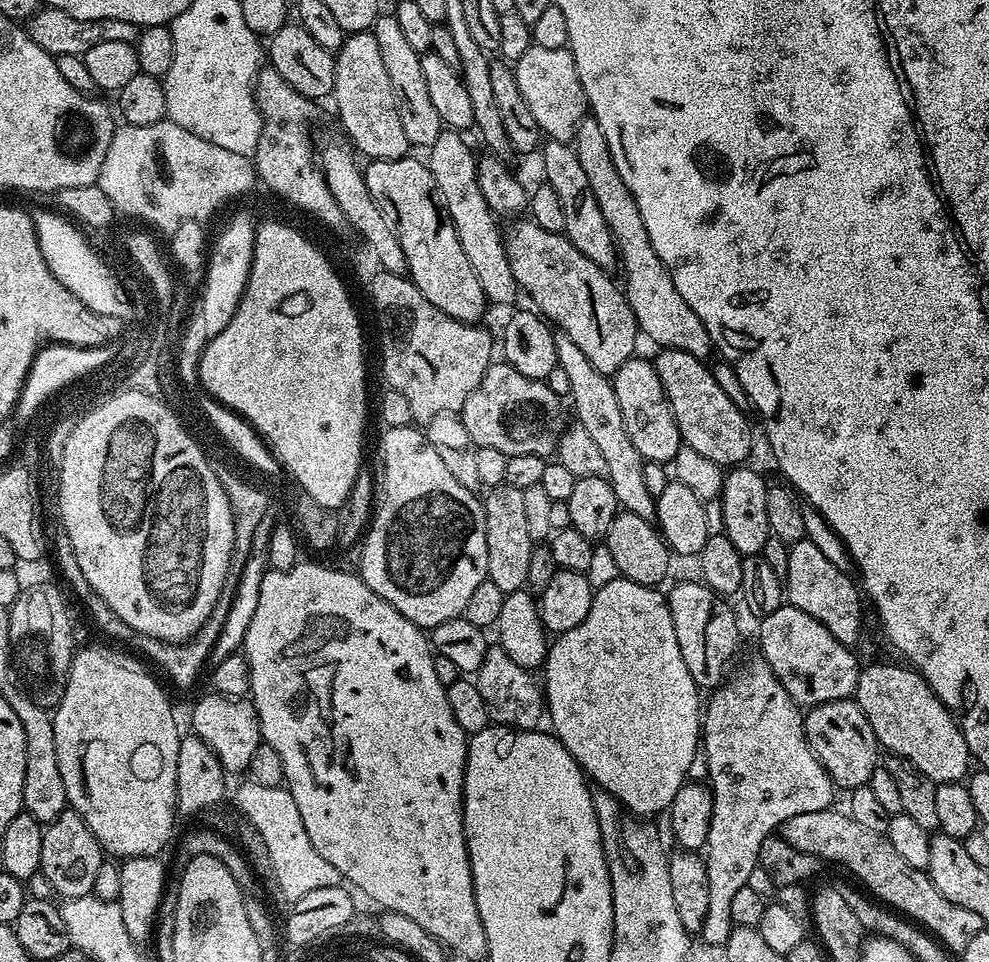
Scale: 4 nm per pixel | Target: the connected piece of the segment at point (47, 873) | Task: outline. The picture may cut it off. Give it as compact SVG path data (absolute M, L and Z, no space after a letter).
M65 808L56 820L44 828L39 875L43 876L53 893L60 895L61 901L93 895L94 878L104 861L104 849L96 841L94 834L90 834L86 822L82 822L82 818L73 808Z

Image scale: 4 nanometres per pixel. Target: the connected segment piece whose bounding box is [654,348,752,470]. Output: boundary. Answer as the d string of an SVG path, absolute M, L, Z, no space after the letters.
M660 348L654 356L654 363L658 370L658 378L662 378L662 390L666 390L666 398L670 402L670 410L674 414L674 422L680 431L683 447L698 450L710 462L719 464L728 470L733 466L740 466L752 452L752 428L748 425L745 409L739 408L726 396L725 391L714 380L711 367L705 361L694 358L694 354L686 354L686 350Z

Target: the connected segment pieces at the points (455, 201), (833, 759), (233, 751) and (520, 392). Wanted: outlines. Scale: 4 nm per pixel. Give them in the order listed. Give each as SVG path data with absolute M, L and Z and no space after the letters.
M441 130L431 148L427 149L426 163L436 183L444 211L452 220L454 234L458 234L458 242L462 242L462 250L466 253L470 266L474 266L474 274L478 274L478 282L482 286L486 298L493 305L512 304L516 300L516 292L518 296L518 285L514 278L514 270L510 270L510 262L504 249L505 233L496 225L498 217L495 212L490 210L490 206L486 202L486 194L482 194L482 186L478 186L477 153L472 153L471 146L460 136L463 135L456 130Z
M852 698L811 705L804 712L804 737L837 789L851 790L867 785L882 760L882 749L874 730Z
M211 695L202 697L193 706L191 735L202 738L202 742L214 750L214 758L218 758L222 770L229 777L243 777L250 766L250 757L262 742L256 708L248 698Z
M494 362L482 374L482 382L470 390L470 398L459 410L459 417L477 448L502 450L507 456L538 454L551 457L564 433L566 421L560 409L561 397L554 394L542 380L531 380L518 374L514 366Z

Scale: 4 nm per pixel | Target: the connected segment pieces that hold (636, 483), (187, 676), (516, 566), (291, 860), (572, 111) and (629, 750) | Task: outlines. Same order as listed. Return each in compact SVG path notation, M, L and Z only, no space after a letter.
M556 332L554 346L558 350L558 367L566 370L570 377L570 403L576 411L575 423L582 425L590 433L602 458L606 458L606 478L614 490L617 505L625 512L638 514L638 518L655 521L656 497L650 494L650 490L646 490L646 482L642 482L642 470L646 461L642 454L638 454L634 442L630 442L630 434L626 434L626 422L622 422L622 409L618 406L611 379L599 372L594 362L590 362L590 358L586 358L586 354L578 350L578 345L566 333Z
M91 590L85 591L84 608L92 615L92 620L109 636L112 640L121 640L128 648L133 648L140 656L149 656L174 683L180 688L188 688L196 680L196 675L204 668L204 663L209 663L212 655L212 647L214 642L218 642L218 634L222 634L222 626L226 622L226 614L230 610L231 604L228 602L228 592L222 592L218 598L218 602L214 606L208 620L197 632L192 635L191 640L185 640L183 644L167 644L158 638L150 638L136 632L130 626L126 626L126 622L122 622L122 618L118 618L118 614L114 614L114 610L110 610L110 606L106 606L106 602L102 602L102 598L98 598L98 594L94 594Z
M499 484L497 488L487 489L482 503L486 514L486 566L488 567L488 580L498 586L503 592L519 592L525 587L528 575L532 572L532 549L534 543L529 535L529 527L526 526L524 489L515 488L509 484Z
M251 782L236 792L234 806L262 834L262 842L266 842L266 850L270 850L270 862L274 866L274 874L278 878L279 895L285 896L288 902L298 898L306 898L310 890L322 890L326 886L337 886L342 877L318 850L314 850L314 842L310 842L310 834L306 834L306 826L302 826L302 814L298 814L298 806L289 794L287 787L258 786Z
M533 44L522 58L514 61L514 71L518 90L522 90L522 98L526 98L541 133L549 140L575 141L576 128L584 120L589 107L571 52L567 48L550 50L547 46Z
M623 578L610 581L601 588L595 589L592 594L592 601L590 602L590 614L586 614L586 618L582 618L582 622L578 622L578 626L574 626L574 630L566 630L565 632L559 633L559 635L551 641L548 649L548 659L544 662L542 675L544 675L544 680L542 676L542 691L546 697L546 716L549 721L552 719L552 725L550 725L551 731L554 733L556 739L562 742L562 746L566 746L566 750L570 750L570 754L580 764L581 770L584 771L585 777L587 777L595 787L602 788L614 798L618 798L618 802L624 805L624 807L637 818L656 818L652 816L658 815L659 812L660 815L667 813L670 802L674 802L674 794L678 794L680 787L688 780L690 762L693 761L696 752L702 744L702 692L701 689L697 688L694 678L690 678L690 670L686 670L686 662L682 662L682 650L678 650L678 638L674 634L674 618L670 618L670 606L668 605L665 593L663 591L660 592L660 590L656 588L647 588L638 582L630 582Z

